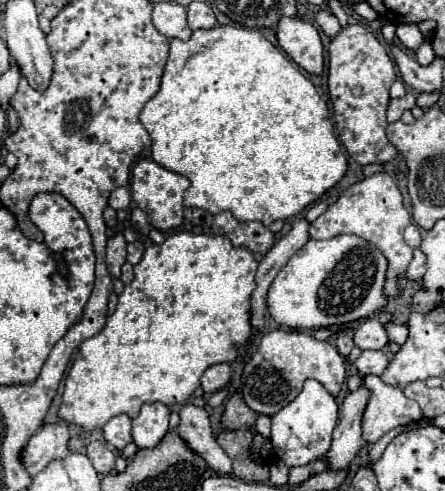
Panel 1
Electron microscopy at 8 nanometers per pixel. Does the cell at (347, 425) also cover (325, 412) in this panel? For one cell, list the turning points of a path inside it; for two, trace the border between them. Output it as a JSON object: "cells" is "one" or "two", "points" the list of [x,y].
{"cells":"two","points":[[324,458],[326,452],[330,450],[330,446],[332,445],[332,434],[340,417],[340,404]]}

